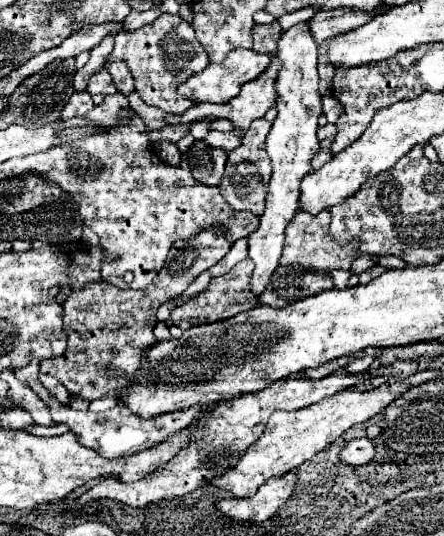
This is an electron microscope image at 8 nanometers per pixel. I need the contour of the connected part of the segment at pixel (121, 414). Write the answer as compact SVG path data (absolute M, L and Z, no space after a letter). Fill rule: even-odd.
M29 379L25 385L29 385L35 391L35 395L43 403L49 405L51 417L53 417L55 423L67 423L71 427L71 431L79 435L79 441L85 447L95 449L99 455L103 455L107 459L119 459L119 457L135 455L135 453L141 453L145 449L155 447L157 443L167 439L169 435L173 435L175 431L191 425L195 421L195 415L201 411L201 407L189 407L189 409L183 409L183 411L175 411L171 415L159 415L155 419L139 419L137 415L131 415L131 411L127 411L127 407L117 405L117 407L103 411L103 413L91 413L91 411L83 413L83 411L73 411L71 407L59 403L37 379Z

